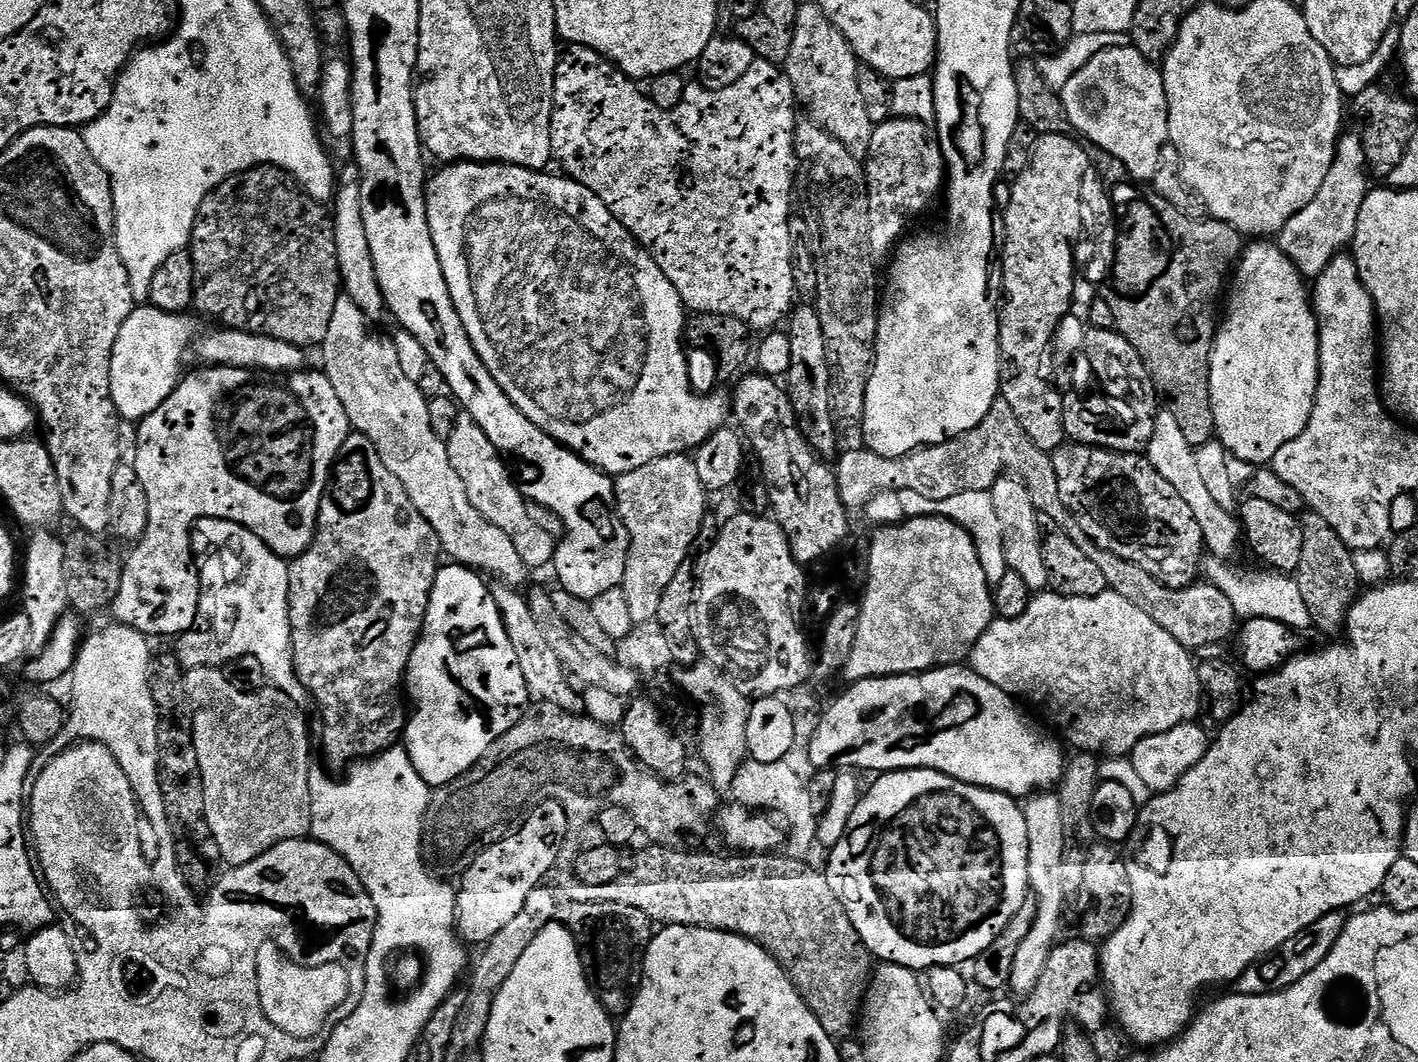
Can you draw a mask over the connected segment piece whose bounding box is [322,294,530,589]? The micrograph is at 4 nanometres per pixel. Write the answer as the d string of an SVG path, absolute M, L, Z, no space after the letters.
M343 294L338 298L334 306L334 315L330 318L330 330L326 330L326 338L322 345L324 351L324 365L322 371L324 376L334 386L334 394L338 394L338 399L342 402L342 410L346 410L346 418L353 429L356 428L365 436L367 443L382 458L386 470L402 482L402 490L410 494L410 502L418 506L418 514L430 522L434 534L438 534L440 547L445 557L451 558L455 563L471 568L493 581L506 584L510 588L519 589L520 584L524 584L530 576L530 570L522 562L522 554L518 554L518 549L514 542L510 542L510 537L503 530L498 530L466 498L466 486L462 486L462 478L450 466L450 454L445 441L434 434L430 427L430 410L428 409L429 397L424 396L420 389L421 385L415 380L406 378L406 373L402 371L402 366L398 363L398 350L392 345L391 339L375 336L368 332L370 321L350 297Z

